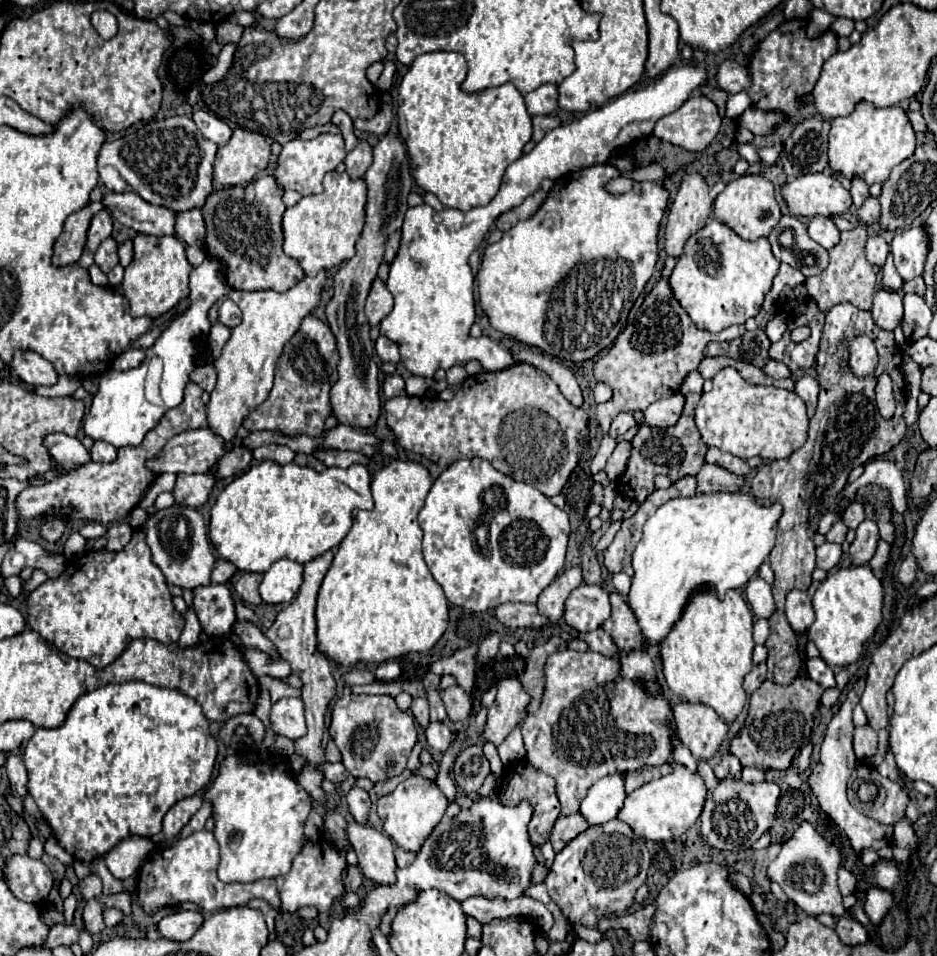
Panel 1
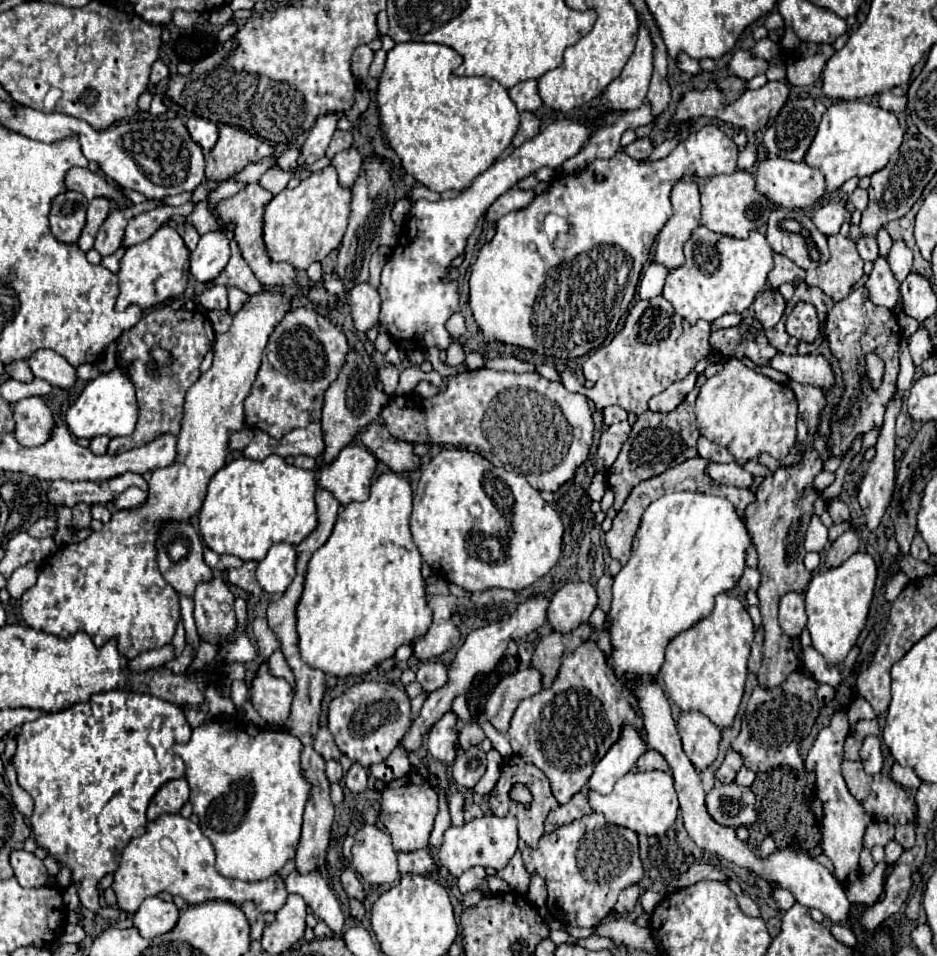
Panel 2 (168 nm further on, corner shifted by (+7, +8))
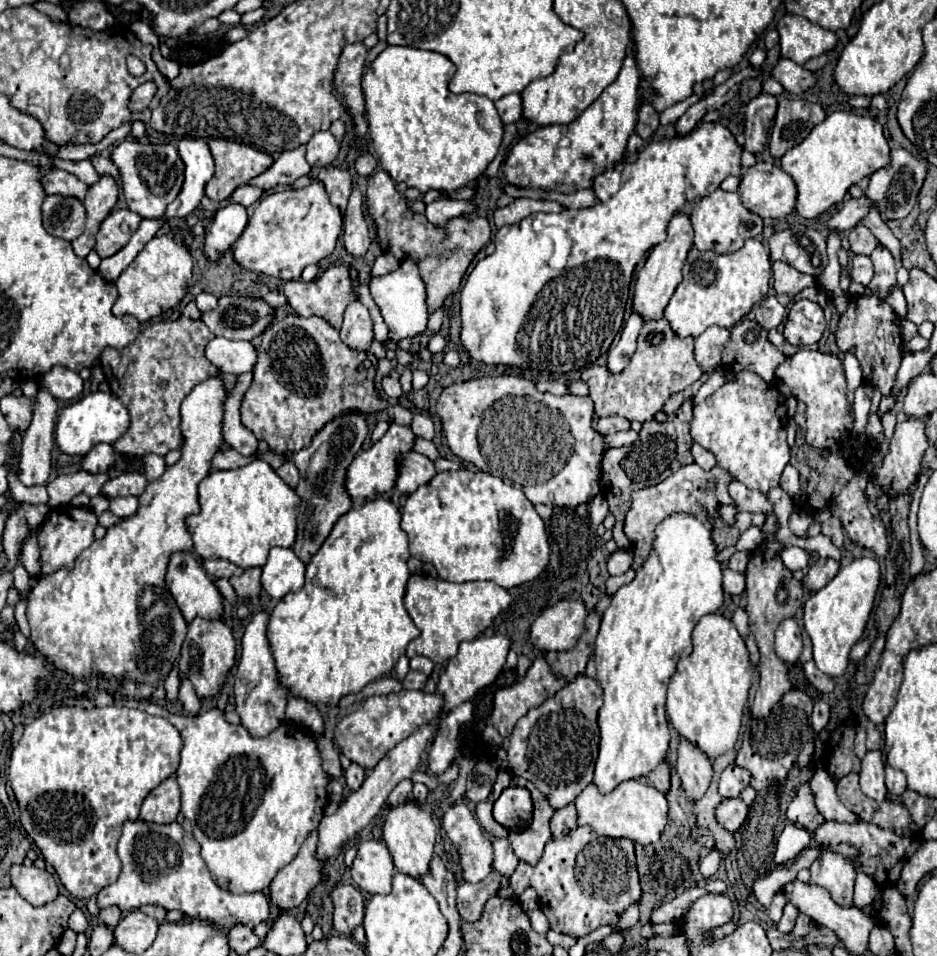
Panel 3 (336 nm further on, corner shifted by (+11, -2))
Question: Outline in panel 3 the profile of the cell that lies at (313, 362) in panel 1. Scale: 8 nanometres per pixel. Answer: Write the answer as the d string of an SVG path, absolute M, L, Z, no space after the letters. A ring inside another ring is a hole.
M298 314L274 320L262 336L254 380L240 406L242 424L258 440L266 440L272 450L294 454L306 448L312 436L338 414L352 408L366 414L390 408L376 394L374 374L366 352L346 346L326 320Z

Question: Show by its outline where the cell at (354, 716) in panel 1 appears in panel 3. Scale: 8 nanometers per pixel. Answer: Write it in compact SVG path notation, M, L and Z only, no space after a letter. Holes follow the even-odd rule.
M402 690L400 694L370 696L362 702L360 708L340 718L334 730L334 744L350 762L362 766L364 770L372 770L390 748L394 748L400 740L408 738L424 722L434 720L440 714L442 702L444 700L440 694L424 694L408 690Z

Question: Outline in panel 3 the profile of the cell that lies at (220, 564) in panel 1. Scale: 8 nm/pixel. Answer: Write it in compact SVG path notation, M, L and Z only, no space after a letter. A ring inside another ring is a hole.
M204 560L202 566L212 578L232 578L242 574L242 570L228 560Z

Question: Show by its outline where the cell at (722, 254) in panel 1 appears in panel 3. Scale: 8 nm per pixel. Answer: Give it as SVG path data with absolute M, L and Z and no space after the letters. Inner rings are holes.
M748 238L746 244L732 254L700 252L698 248L692 248L682 274L684 280L670 298L664 310L664 318L670 322L676 336L696 338L712 324L724 328L736 326L756 302L764 300L772 278L772 264L768 250L756 238Z

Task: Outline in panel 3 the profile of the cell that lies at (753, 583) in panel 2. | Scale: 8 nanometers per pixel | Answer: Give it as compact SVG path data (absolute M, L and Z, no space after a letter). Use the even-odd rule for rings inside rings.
M724 568L724 590L728 594L736 594L740 596L746 590L746 582L744 582L744 574L732 572L730 568Z

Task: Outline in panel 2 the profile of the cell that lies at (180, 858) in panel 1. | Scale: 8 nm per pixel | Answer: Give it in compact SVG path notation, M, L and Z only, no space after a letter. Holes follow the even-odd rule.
M162 814L160 818L148 822L142 836L130 840L122 852L120 868L114 874L112 890L116 892L118 908L128 914L134 914L144 898L156 896L158 892L182 896L188 904L224 900L240 906L242 902L252 900L262 914L278 912L288 898L284 882L278 874L258 882L242 882L220 876L214 870L214 848L210 840L202 834L198 824L180 814Z

